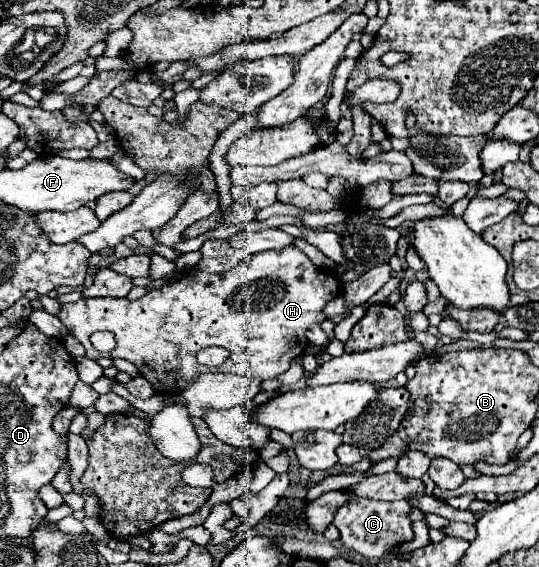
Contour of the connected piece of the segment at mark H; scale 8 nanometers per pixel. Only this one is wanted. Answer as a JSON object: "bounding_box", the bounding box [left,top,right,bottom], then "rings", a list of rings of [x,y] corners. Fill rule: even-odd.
{"bounding_box":[58,246,340,394],"rings":[[[286,246],[282,250],[266,250],[250,256],[248,260],[238,262],[232,270],[220,274],[208,274],[200,268],[186,270],[174,282],[164,284],[162,288],[150,290],[146,296],[130,302],[128,298],[80,298],[74,304],[64,304],[58,312],[60,322],[68,328],[72,336],[76,336],[84,348],[88,358],[112,356],[130,360],[140,374],[152,382],[158,394],[180,392],[186,382],[194,380],[196,374],[204,372],[222,372],[222,374],[240,374],[252,376],[258,380],[276,378],[278,374],[290,368],[290,362],[308,346],[306,332],[314,324],[322,324],[326,320],[324,306],[340,294],[340,280],[334,274],[328,274],[314,266],[310,258],[298,246]],[[98,330],[110,330],[116,334],[116,350],[114,352],[98,352],[90,344],[90,334]],[[208,346],[222,346],[230,352],[224,364],[220,366],[202,366],[196,362],[196,352]]]}

